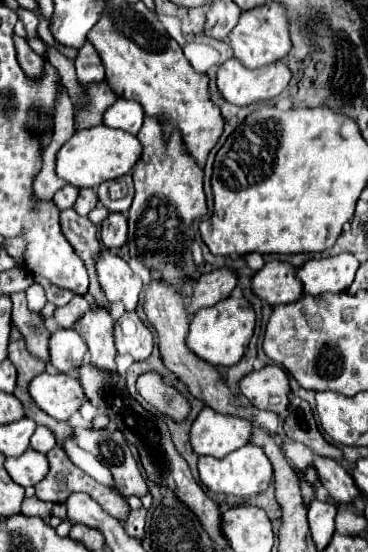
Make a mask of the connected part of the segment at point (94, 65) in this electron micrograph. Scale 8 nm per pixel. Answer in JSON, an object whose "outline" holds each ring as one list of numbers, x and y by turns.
{"outline":[[88,42,78,50,78,56,74,60,74,66,76,66,78,84,84,90,88,88,88,84,102,82,104,80,104,66,100,64,100,56,96,56,96,50]]}

